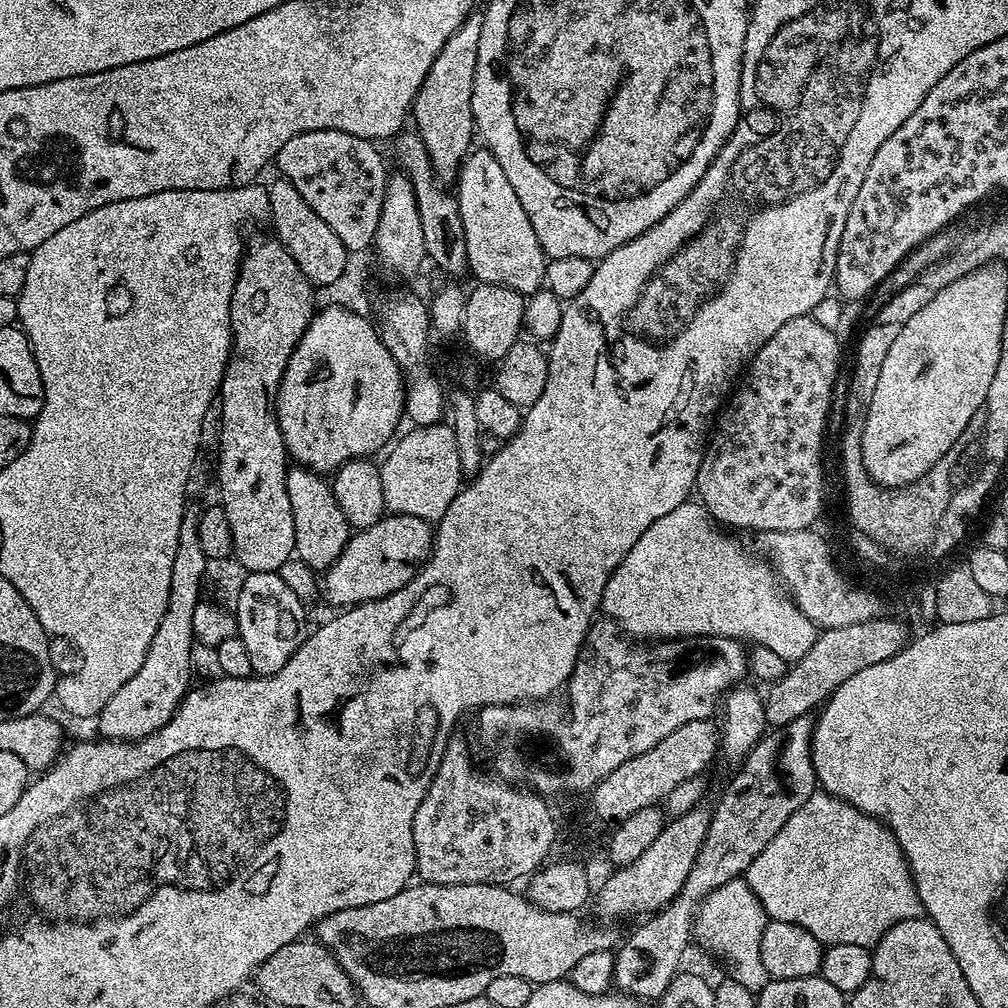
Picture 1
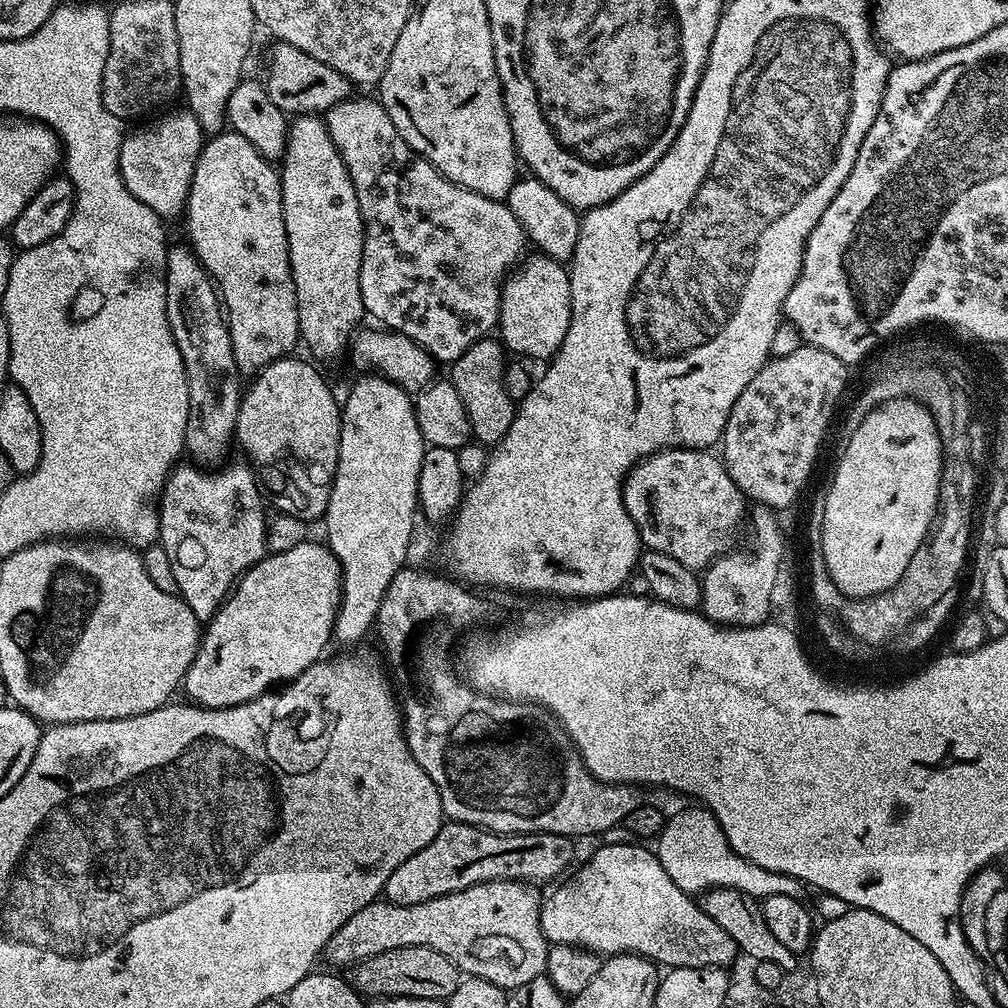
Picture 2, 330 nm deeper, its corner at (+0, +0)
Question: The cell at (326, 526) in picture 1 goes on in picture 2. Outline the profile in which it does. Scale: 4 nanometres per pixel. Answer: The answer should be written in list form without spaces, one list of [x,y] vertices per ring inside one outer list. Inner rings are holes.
[[[285,358],[270,362],[262,369],[261,372],[255,373],[251,377],[252,385],[243,389],[240,397],[240,409],[238,410],[238,422],[236,423],[236,434],[234,437],[235,443],[244,450],[247,463],[250,465],[253,472],[258,474],[259,483],[262,485],[263,491],[270,497],[270,504],[276,507],[277,513],[293,516],[305,522],[319,521],[323,517],[324,512],[328,508],[330,502],[330,494],[332,493],[332,483],[336,477],[336,467],[338,466],[338,450],[340,449],[340,414],[342,411],[341,405],[338,403],[338,396],[332,393],[330,385],[324,381],[324,376],[319,372],[315,363],[304,360],[292,360],[293,358]]]

